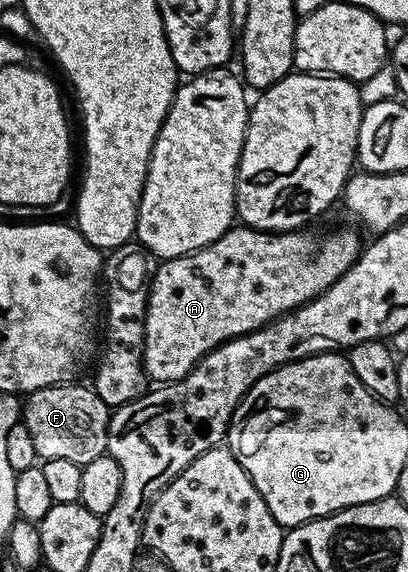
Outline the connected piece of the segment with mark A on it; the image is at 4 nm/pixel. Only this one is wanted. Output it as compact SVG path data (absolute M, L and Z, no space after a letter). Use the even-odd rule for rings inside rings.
M233 226L209 246L188 256L162 261L151 277L147 313L143 319L143 368L148 377L155 382L185 378L195 369L200 358L217 346L263 328L275 317L317 298L354 266L360 251L359 236L351 228L339 228L329 233L315 252L315 240L307 230L262 232L256 228Z

